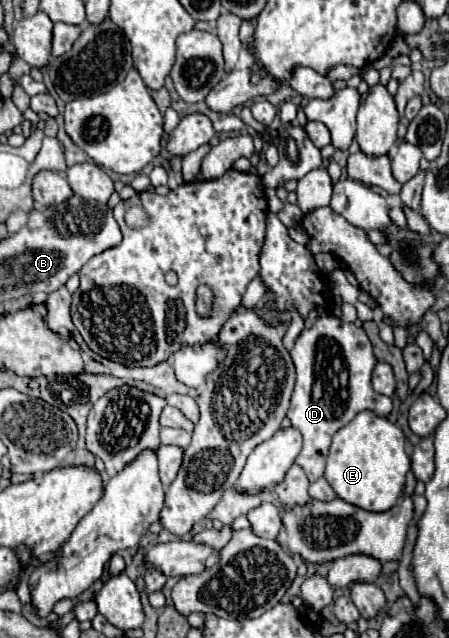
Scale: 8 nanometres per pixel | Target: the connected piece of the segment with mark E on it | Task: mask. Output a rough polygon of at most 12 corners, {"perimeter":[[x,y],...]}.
{"perimeter":[[359,412],[333,436],[325,480],[387,512],[411,460],[403,430]]}

